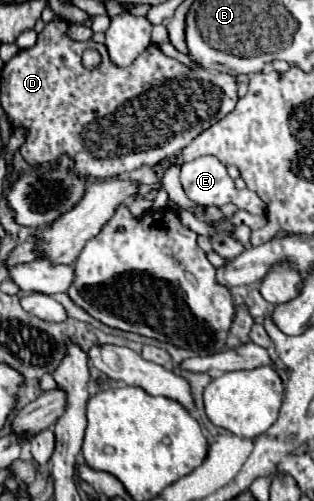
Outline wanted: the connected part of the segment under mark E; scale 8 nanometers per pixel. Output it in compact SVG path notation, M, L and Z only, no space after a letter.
M202 156L198 160L192 160L190 164L184 164L182 174L180 174L180 182L182 182L186 196L198 206L224 206L224 204L233 203L238 208L245 209L252 214L266 214L267 206L259 196L247 189L236 190L234 180L228 178L226 166L214 156Z

